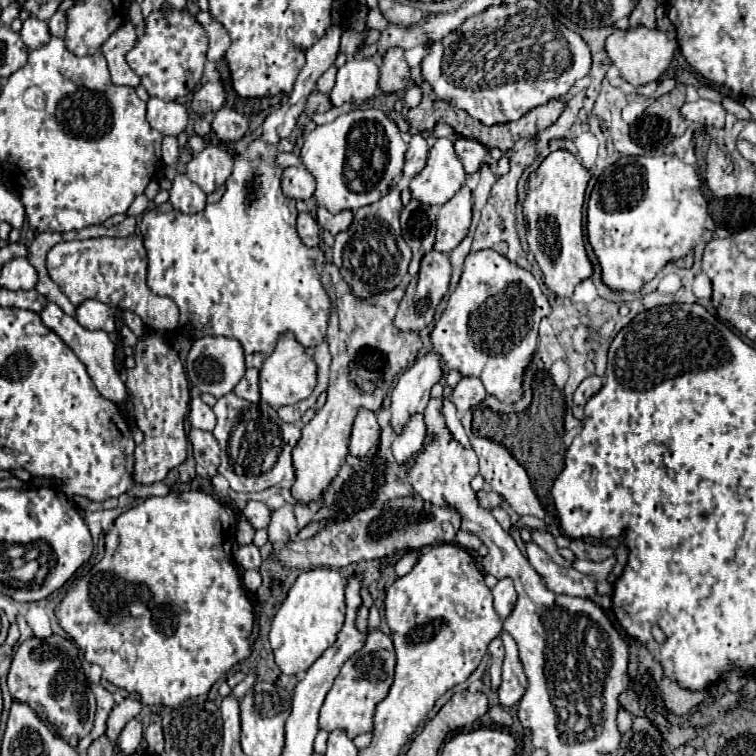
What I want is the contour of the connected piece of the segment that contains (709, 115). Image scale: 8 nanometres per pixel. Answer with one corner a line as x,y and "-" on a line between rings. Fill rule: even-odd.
699,98
695,102
685,102
681,114
689,122
701,122
701,124
711,124
715,128
723,128
727,112
719,102

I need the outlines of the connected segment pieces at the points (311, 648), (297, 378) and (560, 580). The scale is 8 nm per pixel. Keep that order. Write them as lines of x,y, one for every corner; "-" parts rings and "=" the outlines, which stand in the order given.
321,568
303,572
295,584
291,586
285,602
277,610
271,630
269,642
275,654
275,664
283,674
301,676
307,672
307,666
335,642
339,630
343,628
345,618
345,580
337,570
=
291,332
279,334
275,350
265,358
259,370
259,388
261,388
263,402
267,402
273,408
297,404
299,400
309,398
315,386
317,386
317,364
313,360
313,354
307,354
307,348
299,346
295,334
=
535,542
525,544
529,564
541,574
547,588
557,594
591,598
605,610
611,610
611,596
597,592
597,580
591,574
581,574
575,568
565,568
553,562

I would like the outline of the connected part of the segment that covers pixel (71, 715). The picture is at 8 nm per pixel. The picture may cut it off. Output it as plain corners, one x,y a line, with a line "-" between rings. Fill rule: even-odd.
55,634
45,640
41,638
25,640
13,656
7,686
11,698
15,702
31,706
39,718
45,716
45,720
53,726
59,738
67,742
71,738
81,740
91,732
95,714
95,696
83,674
77,646
71,640

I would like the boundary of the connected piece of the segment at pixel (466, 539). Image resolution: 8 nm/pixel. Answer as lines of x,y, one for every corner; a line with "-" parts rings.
459,532
457,534
457,540
455,540
459,546
463,546
463,548
467,548
469,552
477,552
479,550
479,546
481,546
481,540
477,538
477,536
473,536
473,534
469,534
469,532

